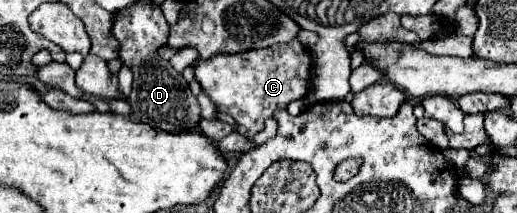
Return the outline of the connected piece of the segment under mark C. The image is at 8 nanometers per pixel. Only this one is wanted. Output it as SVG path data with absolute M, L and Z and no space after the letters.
M292 39L290 43L282 43L282 45L268 47L268 49L244 51L240 55L216 55L216 59L208 59L208 61L200 59L196 65L194 77L198 79L198 83L202 85L206 95L212 99L216 109L232 115L232 119L236 121L236 131L240 135L252 139L256 133L262 131L264 121L268 117L272 117L272 113L276 109L286 109L290 101L306 97L306 93L310 89L310 69L312 69L312 57L310 57L308 49L298 39Z

